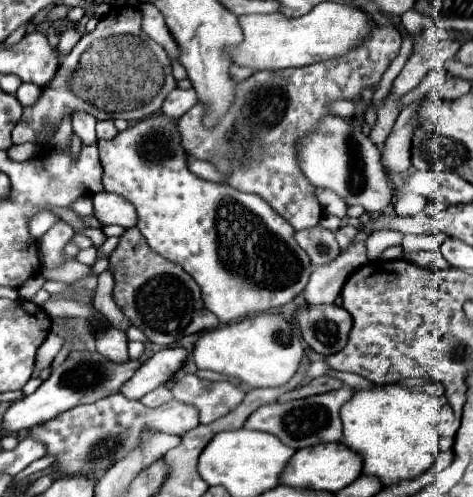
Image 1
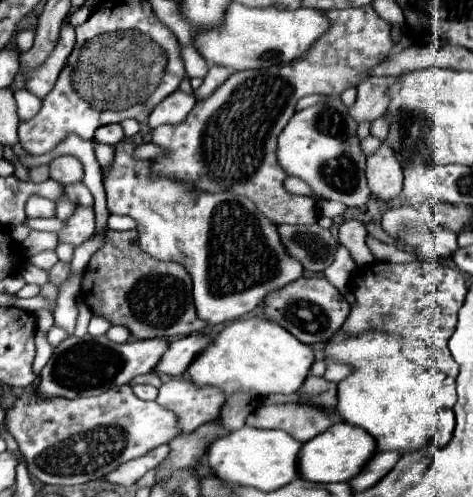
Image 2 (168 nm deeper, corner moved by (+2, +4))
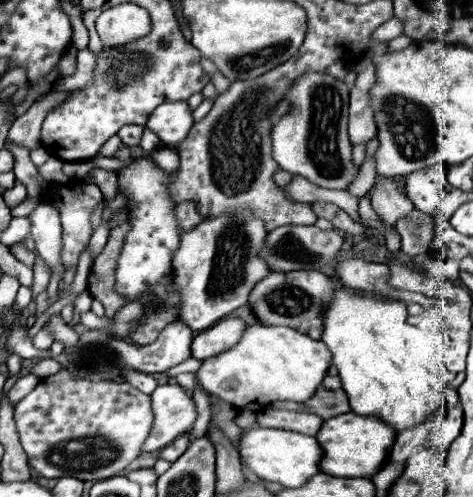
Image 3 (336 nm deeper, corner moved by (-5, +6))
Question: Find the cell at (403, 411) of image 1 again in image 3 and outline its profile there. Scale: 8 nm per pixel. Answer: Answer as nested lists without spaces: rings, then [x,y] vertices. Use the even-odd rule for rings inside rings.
[[[336,285],[332,295],[332,305],[328,305],[324,313],[324,333],[322,341],[334,355],[334,367],[338,369],[342,389],[350,399],[350,407],[358,415],[376,415],[382,421],[390,423],[396,431],[410,429],[412,425],[422,423],[426,417],[434,415],[438,407],[444,403],[442,391],[446,389],[446,381],[442,371],[428,355],[428,345],[424,333],[418,327],[406,323],[408,311],[406,303],[390,301],[390,299],[374,299],[358,295],[358,289]]]

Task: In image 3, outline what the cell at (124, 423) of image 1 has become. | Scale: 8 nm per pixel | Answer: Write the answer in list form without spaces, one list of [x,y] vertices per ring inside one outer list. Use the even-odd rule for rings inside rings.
[[[62,369],[56,375],[42,379],[34,391],[18,401],[14,421],[28,463],[40,475],[48,479],[80,477],[82,481],[100,481],[122,473],[140,455],[140,445],[144,445],[148,425],[152,425],[152,407],[150,395],[132,389],[126,381],[90,381],[74,377],[70,371]]]

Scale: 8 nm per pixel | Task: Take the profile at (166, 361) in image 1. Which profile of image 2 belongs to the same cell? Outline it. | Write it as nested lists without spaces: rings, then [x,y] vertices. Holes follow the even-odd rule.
[[[189,335],[189,337],[179,337],[169,343],[167,351],[151,371],[153,375],[181,375],[187,371],[189,363],[209,345],[207,335]]]

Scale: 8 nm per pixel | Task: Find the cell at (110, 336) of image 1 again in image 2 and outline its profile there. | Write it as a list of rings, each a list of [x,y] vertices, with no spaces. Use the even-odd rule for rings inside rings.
[[[91,317],[91,323],[89,323],[89,335],[93,337],[101,337],[109,331],[111,323],[105,319],[105,317]]]

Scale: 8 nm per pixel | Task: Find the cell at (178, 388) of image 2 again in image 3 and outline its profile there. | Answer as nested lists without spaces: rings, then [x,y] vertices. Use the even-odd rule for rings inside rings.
[[[176,383],[156,387],[152,397],[154,423],[142,451],[160,451],[176,439],[176,435],[192,429],[196,421],[196,405],[192,397]]]

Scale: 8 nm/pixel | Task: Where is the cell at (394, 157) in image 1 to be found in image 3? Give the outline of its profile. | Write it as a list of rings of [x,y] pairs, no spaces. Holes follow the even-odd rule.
[[[376,177],[372,209],[384,223],[394,225],[396,221],[404,219],[414,209],[414,205],[404,197],[404,191],[398,181],[388,177]]]

